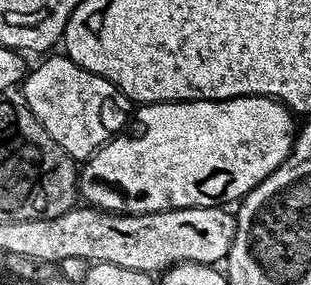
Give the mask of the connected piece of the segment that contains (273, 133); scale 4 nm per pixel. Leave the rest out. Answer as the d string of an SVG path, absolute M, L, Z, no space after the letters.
M275 98L138 105L125 129L80 167L80 197L112 214L150 214L236 203L287 160L295 141L293 121L289 107Z

